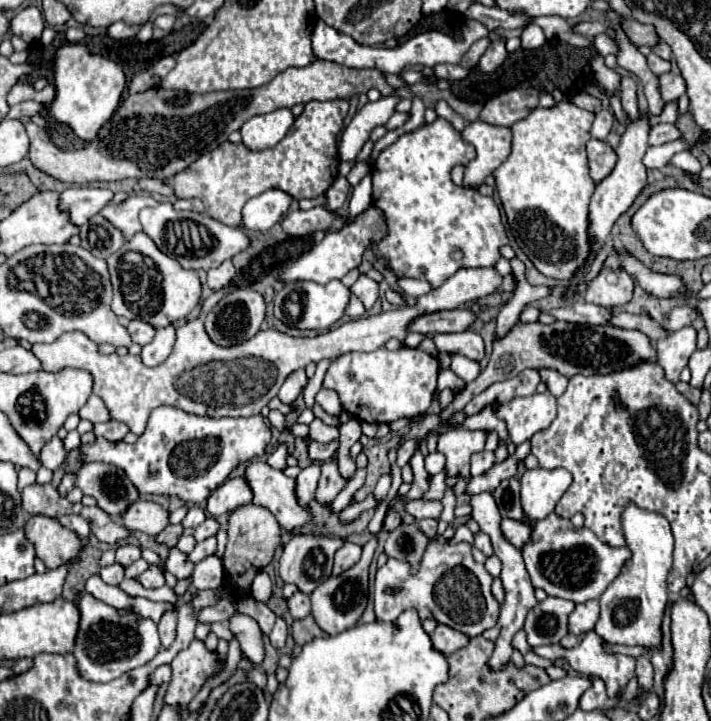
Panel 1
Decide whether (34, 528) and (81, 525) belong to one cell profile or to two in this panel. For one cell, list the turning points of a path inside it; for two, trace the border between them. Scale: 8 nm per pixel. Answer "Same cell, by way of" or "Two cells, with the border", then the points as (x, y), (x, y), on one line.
Two cells, with the border (59, 520), (63, 527), (66, 527), (67, 529), (76, 532), (77, 537), (79, 537), (79, 539), (81, 540), (83, 547)

